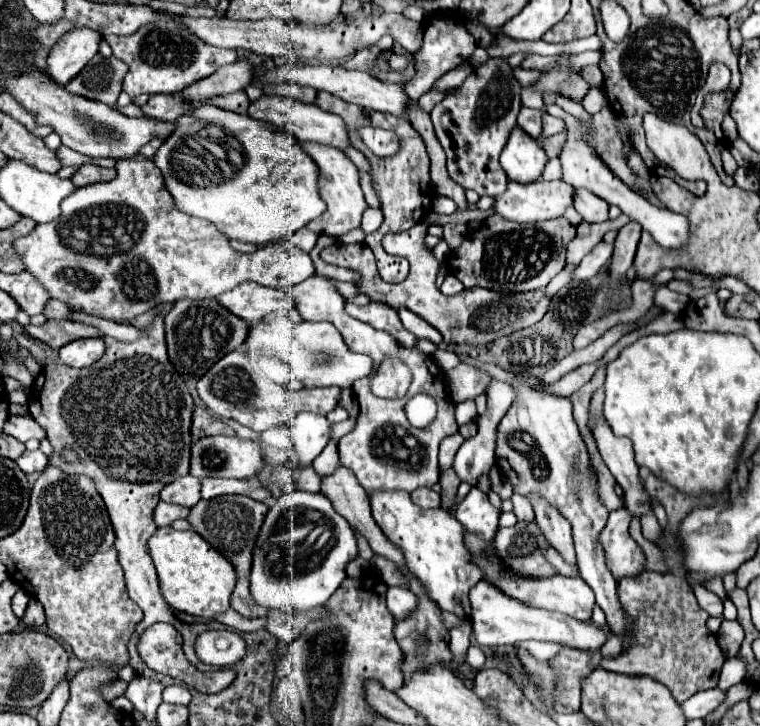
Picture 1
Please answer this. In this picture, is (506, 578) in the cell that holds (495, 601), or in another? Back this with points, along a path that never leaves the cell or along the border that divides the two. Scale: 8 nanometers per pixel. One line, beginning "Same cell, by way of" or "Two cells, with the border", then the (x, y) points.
Two cells, with the border (482, 579), (488, 585), (495, 586), (496, 589), (504, 592), (508, 597), (520, 600), (524, 605), (543, 610), (557, 611), (571, 616), (575, 620)

